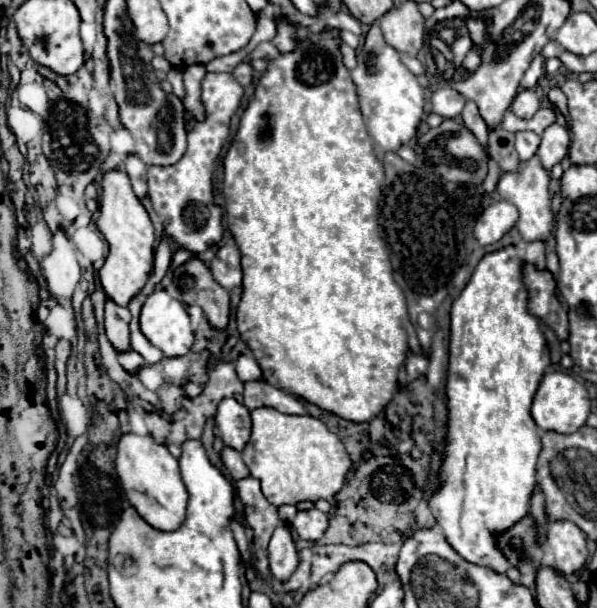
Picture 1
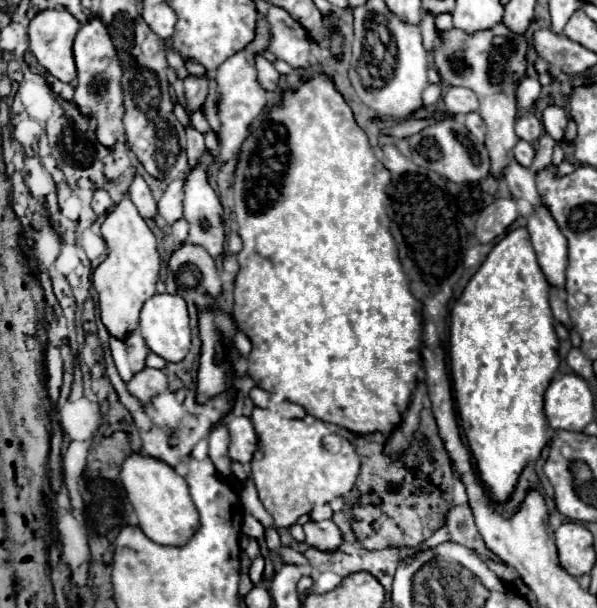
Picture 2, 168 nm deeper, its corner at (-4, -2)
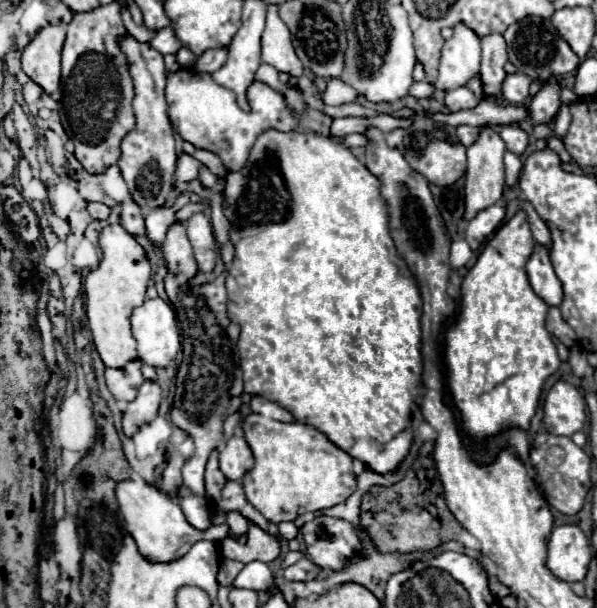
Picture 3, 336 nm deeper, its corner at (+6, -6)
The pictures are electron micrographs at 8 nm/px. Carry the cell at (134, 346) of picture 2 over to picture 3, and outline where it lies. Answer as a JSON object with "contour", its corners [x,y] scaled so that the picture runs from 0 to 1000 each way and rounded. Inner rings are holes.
{"contour":[[[223,592],[223,599],[213,599],[213,602],[203,605],[203,609],[179,605],[179,609],[176,609],[176,625],[179,625],[179,635],[183,635],[186,648],[189,648],[196,658],[219,661],[219,658],[229,651],[229,641],[233,641],[233,635],[240,632],[243,622],[240,622],[240,615],[236,615],[233,592]]]}

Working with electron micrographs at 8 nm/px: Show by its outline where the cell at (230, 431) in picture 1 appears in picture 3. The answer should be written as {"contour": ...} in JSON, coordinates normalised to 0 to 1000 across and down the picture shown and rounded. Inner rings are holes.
{"contour":[[[384,720],[377,737],[367,743],[367,770],[380,789],[404,789],[410,776],[424,770],[424,747],[410,720]]]}

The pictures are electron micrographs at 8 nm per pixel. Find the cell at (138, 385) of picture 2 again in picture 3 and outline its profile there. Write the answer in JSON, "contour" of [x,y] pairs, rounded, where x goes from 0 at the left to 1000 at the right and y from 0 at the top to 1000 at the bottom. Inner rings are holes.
{"contour":[[[250,625],[240,628],[229,655],[213,664],[213,674],[206,681],[206,714],[219,720],[240,697],[250,697],[263,684],[266,661],[270,661],[266,632]]]}

